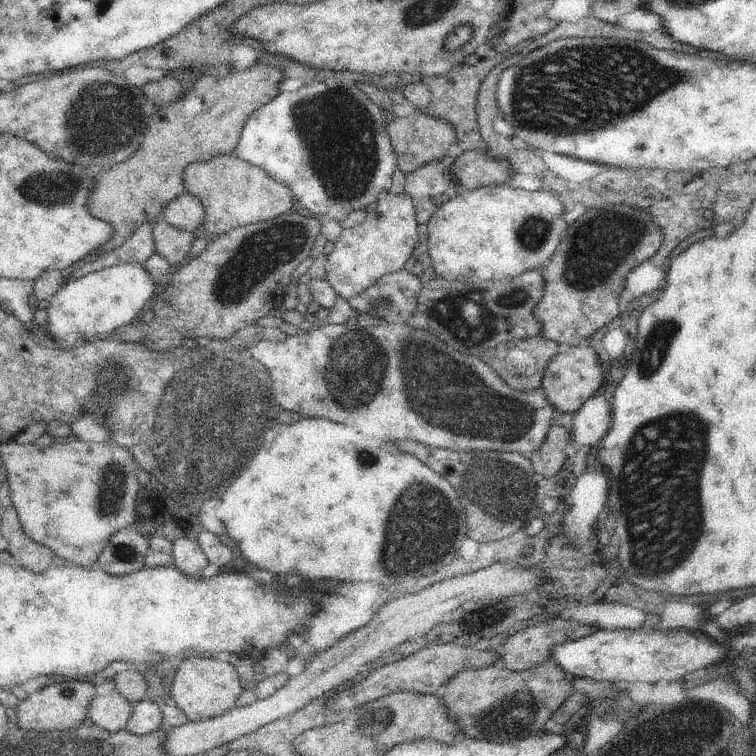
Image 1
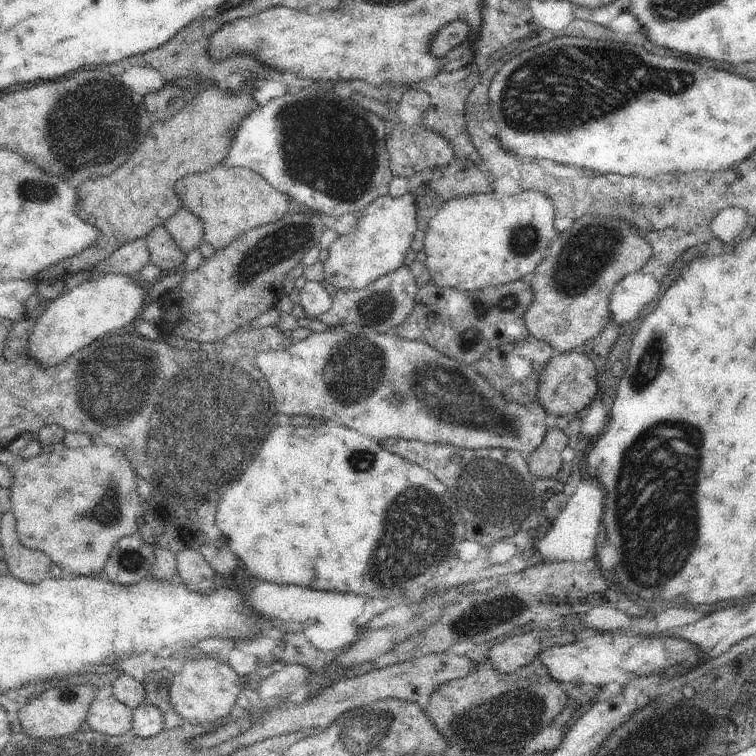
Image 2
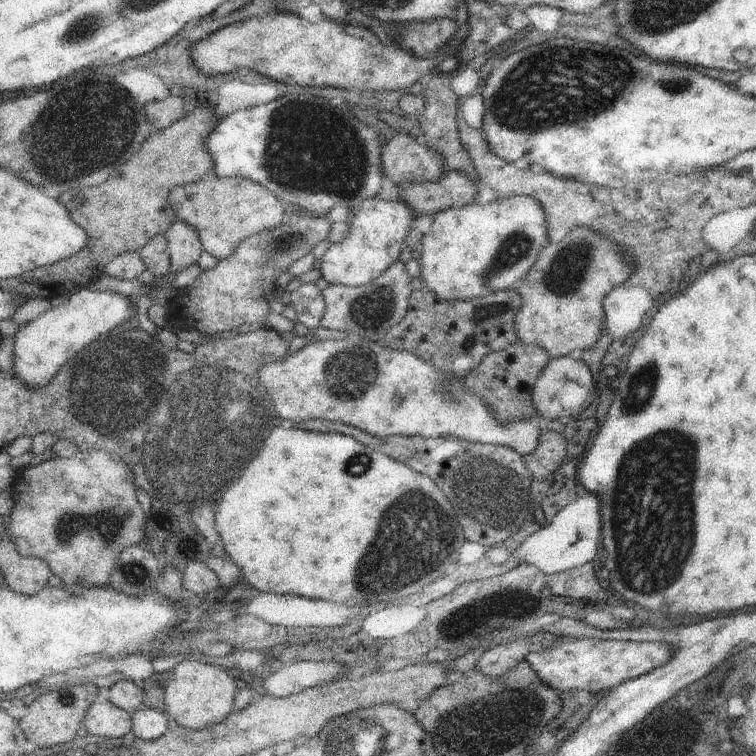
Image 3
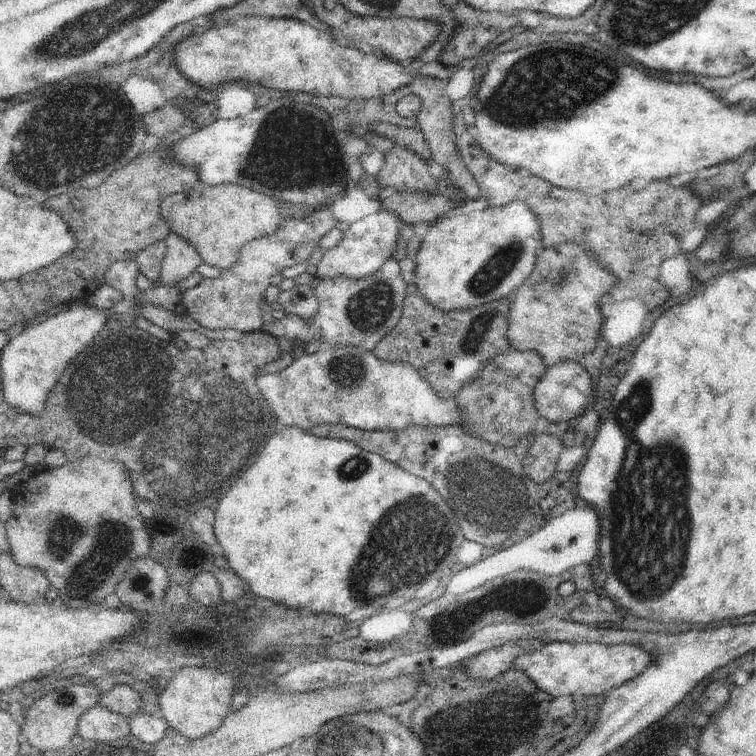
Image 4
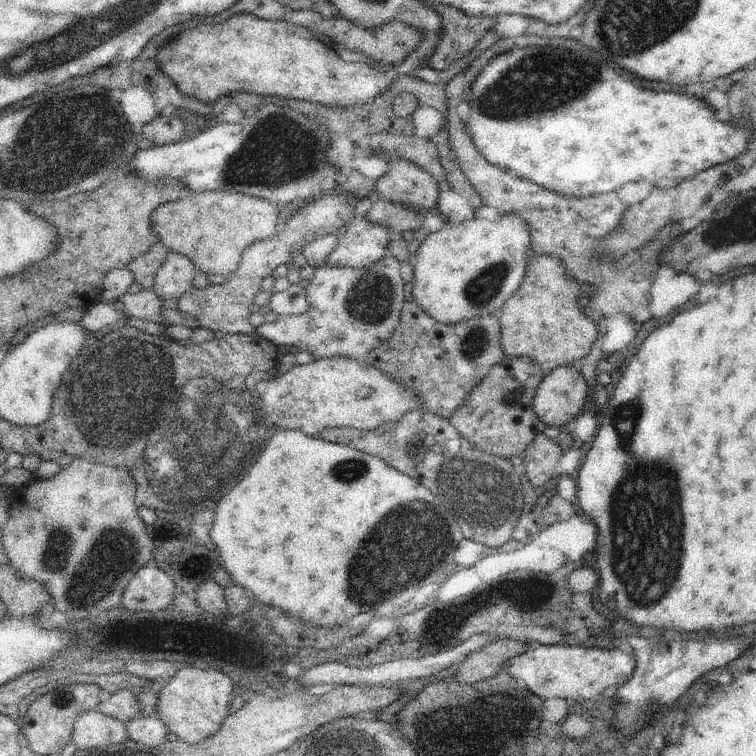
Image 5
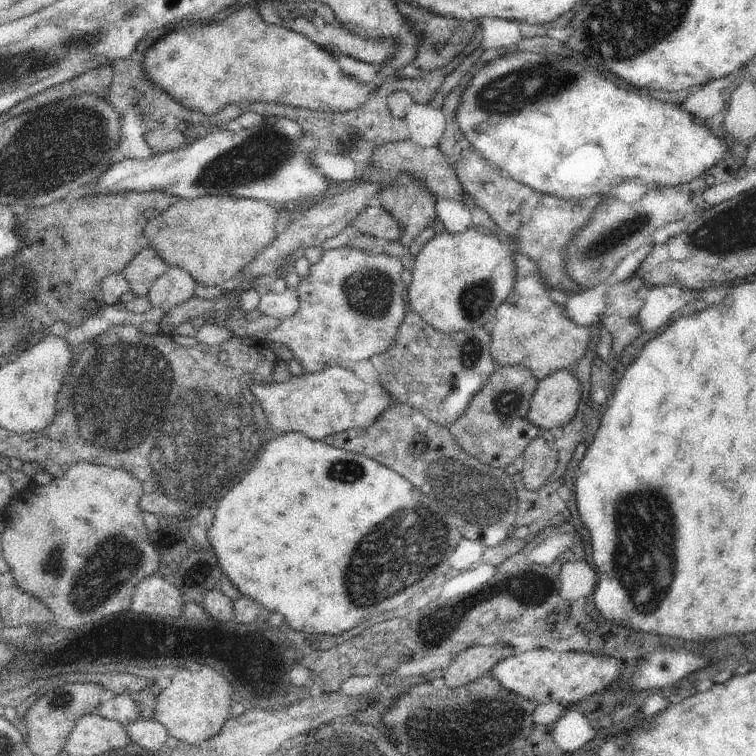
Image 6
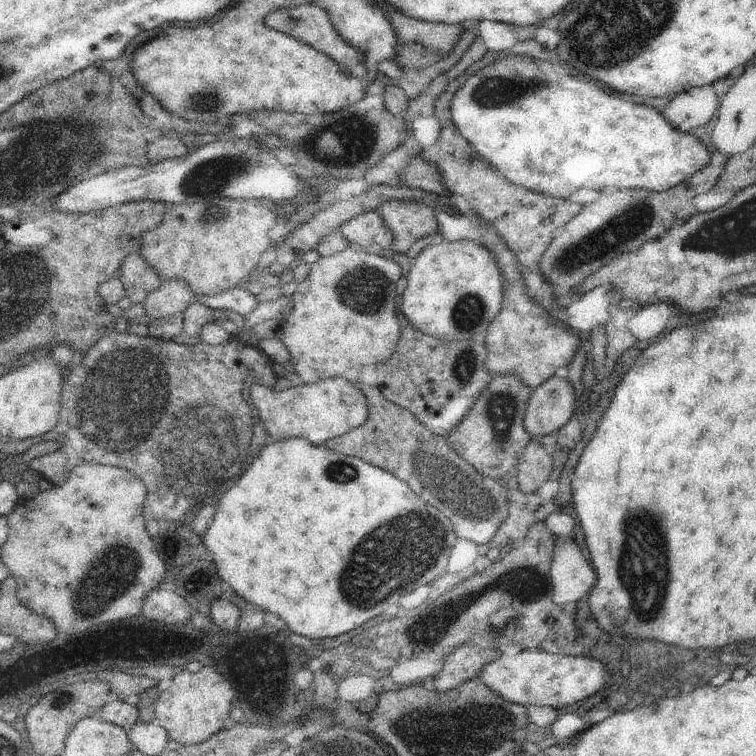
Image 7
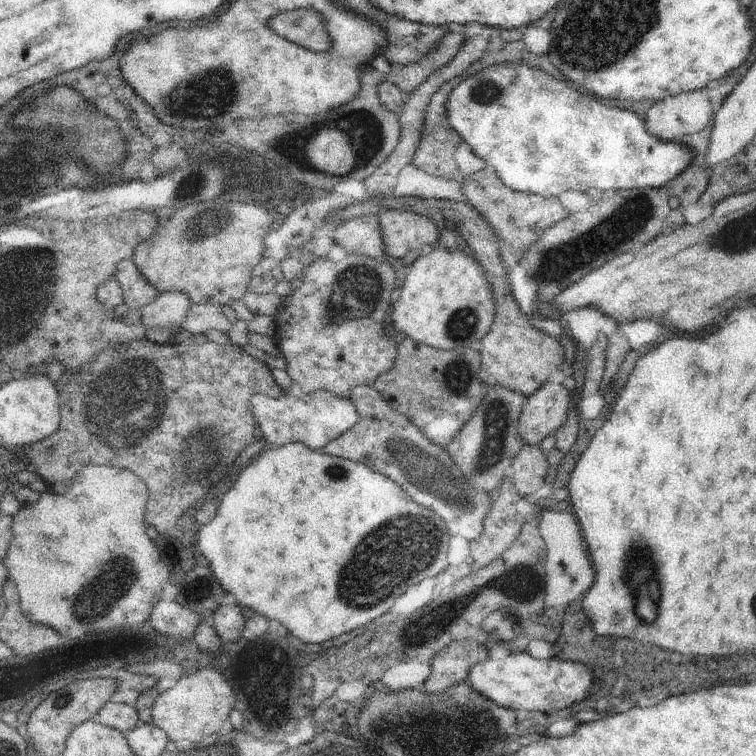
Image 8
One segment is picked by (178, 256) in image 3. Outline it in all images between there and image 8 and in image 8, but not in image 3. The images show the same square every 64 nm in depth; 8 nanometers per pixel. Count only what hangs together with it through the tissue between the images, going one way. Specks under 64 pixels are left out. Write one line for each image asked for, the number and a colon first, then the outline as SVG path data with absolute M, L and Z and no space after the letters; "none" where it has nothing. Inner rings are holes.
4: M169 232L169 236L165 240L167 240L167 254L163 260L161 276L155 282L159 286L177 284L189 272L197 270L197 266L201 264L201 256L199 256L197 248L191 242L187 242L183 236Z
5: M171 252L167 254L167 260L163 262L163 266L157 270L155 282L151 286L153 294L157 294L159 302L163 302L165 298L171 300L183 300L185 292L189 292L191 280L197 276L197 266L195 262L179 252Z
6: M167 266L167 270L153 282L147 296L155 308L171 312L193 296L193 288L195 280L187 270L179 266Z
7: M177 278L177 280L161 280L159 288L153 290L143 306L145 306L145 322L151 320L161 320L161 318L171 318L175 314L185 312L193 304L193 290L187 284L187 280Z
8: M171 290L157 294L145 308L141 308L141 324L145 330L165 328L165 326L183 326L191 300L181 290Z

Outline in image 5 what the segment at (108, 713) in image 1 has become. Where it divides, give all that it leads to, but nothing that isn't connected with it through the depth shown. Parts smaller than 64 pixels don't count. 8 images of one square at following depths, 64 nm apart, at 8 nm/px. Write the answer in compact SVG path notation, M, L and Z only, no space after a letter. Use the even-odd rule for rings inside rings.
M91 710L75 722L71 740L77 744L77 750L101 750L127 742L129 734L121 720Z

